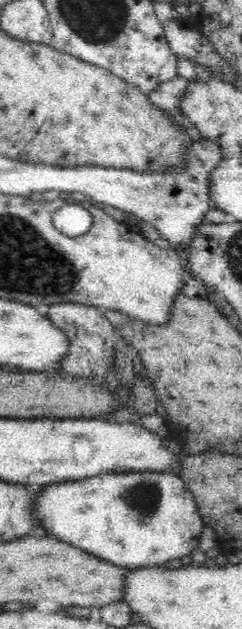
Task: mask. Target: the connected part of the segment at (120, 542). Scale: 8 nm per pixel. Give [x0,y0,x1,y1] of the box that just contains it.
[35,472,203,567]

